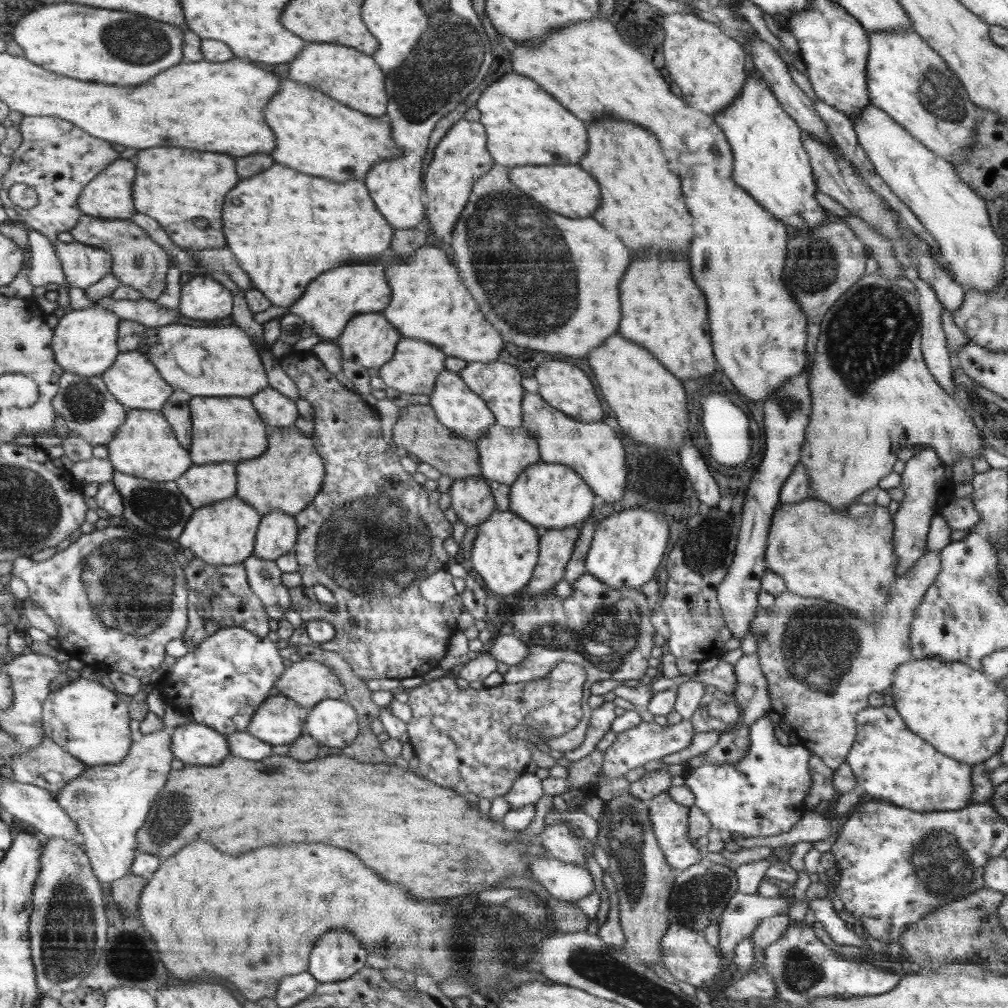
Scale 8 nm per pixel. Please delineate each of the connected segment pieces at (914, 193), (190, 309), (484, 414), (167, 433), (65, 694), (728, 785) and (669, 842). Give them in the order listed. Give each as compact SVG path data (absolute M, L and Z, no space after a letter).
M870 102L864 107L863 114L854 115L851 122L858 142L866 150L876 172L938 243L940 256L937 260L945 263L953 280L966 288L967 293L969 290L994 292L995 288L999 288L999 284L1003 283L1005 242L992 227L991 214L984 198L959 176L951 162L944 160L923 142L916 140L903 125L896 123L893 117L884 112L884 109Z
M210 274L194 278L183 287L181 310L184 316L200 320L230 318L234 294Z
M445 368L435 384L435 390L429 394L429 397L429 406L435 410L436 416L459 437L476 442L478 439L484 438L484 435L488 434L488 430L491 430L492 426L496 424L495 414L488 409L487 402L479 394L472 392L463 377L457 372Z
M132 409L129 411L128 420L120 427L116 439L109 445L110 459L115 464L118 472L148 480L170 482L177 481L194 466L192 454L182 448L180 439L171 421L162 411Z
M69 668L67 674L72 681L54 691L45 704L44 728L48 737L90 767L123 762L131 755L138 737L132 732L131 703L122 702L117 691L106 688L98 679L84 678Z
M767 715L749 726L750 749L746 756L735 764L705 764L684 775L686 785L695 794L695 805L708 818L711 828L724 835L730 833L746 837L776 836L789 832L796 822L808 812L804 798L812 789L812 776L808 758L810 752L800 745L781 745L775 732L775 725Z
M666 791L654 796L647 803L650 805L655 835L672 867L681 872L698 864L702 856L688 838L687 806L678 804Z

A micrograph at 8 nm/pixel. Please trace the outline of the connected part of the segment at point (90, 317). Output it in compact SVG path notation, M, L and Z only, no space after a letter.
M97 304L85 310L74 310L64 315L56 330L54 348L58 361L66 371L86 376L103 376L118 360L120 349L120 330L124 318Z

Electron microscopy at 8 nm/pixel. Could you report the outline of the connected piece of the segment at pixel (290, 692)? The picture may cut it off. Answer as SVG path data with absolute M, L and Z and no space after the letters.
M312 659L290 663L276 683L278 694L311 709L324 699L344 699L347 690L327 665Z

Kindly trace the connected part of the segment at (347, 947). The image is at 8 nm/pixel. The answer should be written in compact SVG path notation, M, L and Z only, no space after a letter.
M348 930L328 932L311 952L308 972L318 983L336 983L358 974L367 962L366 948Z

